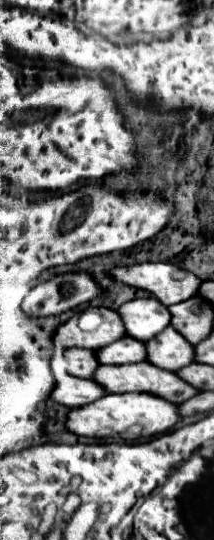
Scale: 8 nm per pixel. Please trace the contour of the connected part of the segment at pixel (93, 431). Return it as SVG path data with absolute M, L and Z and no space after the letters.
M110 393L90 405L72 409L68 415L68 429L76 435L86 437L112 437L132 441L132 437L154 437L166 433L178 421L180 407L168 399L152 393Z

